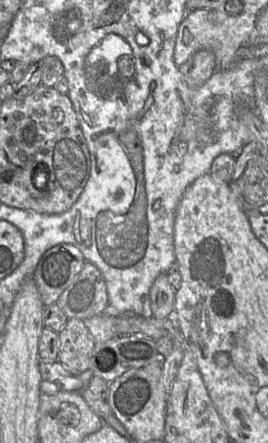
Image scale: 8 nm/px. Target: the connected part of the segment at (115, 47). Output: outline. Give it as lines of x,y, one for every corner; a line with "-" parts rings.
108,34
95,46
86,58
86,70
102,70
104,66
115,66
122,56
132,56
129,43
117,34

